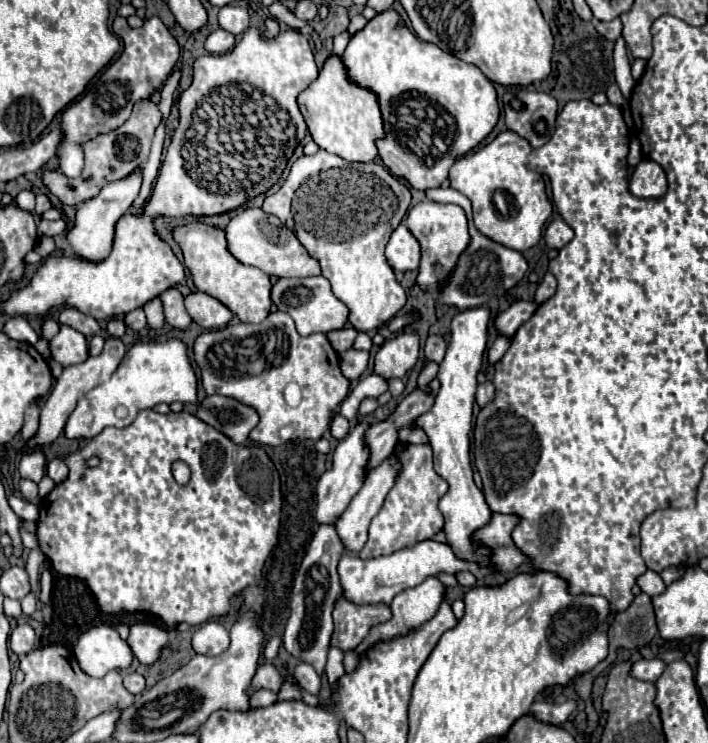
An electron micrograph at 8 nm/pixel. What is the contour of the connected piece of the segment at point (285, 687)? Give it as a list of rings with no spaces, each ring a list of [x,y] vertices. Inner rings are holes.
[[[285,679],[285,683],[281,685],[281,689],[279,689],[279,693],[277,693],[277,699],[279,699],[279,701],[293,701],[293,699],[299,701],[299,699],[301,699],[301,689],[299,689],[299,685]]]

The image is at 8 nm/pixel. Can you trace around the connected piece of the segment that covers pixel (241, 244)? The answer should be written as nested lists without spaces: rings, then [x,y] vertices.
[[[243,209],[239,215],[231,219],[231,223],[225,227],[229,251],[243,263],[253,265],[267,275],[275,277],[311,277],[319,275],[319,263],[309,257],[309,253],[303,249],[301,241],[295,237],[291,229],[287,229],[277,217],[263,213],[263,209]]]

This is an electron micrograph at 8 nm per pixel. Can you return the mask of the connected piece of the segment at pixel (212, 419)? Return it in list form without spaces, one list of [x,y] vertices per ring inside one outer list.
[[[223,395],[205,397],[205,403],[197,405],[195,415],[235,443],[245,443],[251,429],[259,423],[259,413],[255,409]]]

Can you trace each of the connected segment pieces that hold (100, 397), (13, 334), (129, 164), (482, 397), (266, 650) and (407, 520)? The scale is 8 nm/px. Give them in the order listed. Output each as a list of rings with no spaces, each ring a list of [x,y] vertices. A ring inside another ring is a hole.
[[[169,339],[163,343],[135,343],[125,353],[119,367],[111,375],[111,379],[87,391],[87,395],[79,399],[75,411],[65,423],[65,437],[67,439],[81,439],[81,437],[93,439],[109,425],[127,427],[139,411],[151,409],[157,403],[173,403],[173,401],[181,401],[181,403],[197,401],[197,377],[195,377],[195,371],[191,369],[187,347],[177,339]],[[117,405],[127,407],[129,415],[125,419],[119,419],[115,415]]]
[[[11,317],[5,327],[3,327],[3,333],[7,333],[11,339],[15,341],[27,341],[31,345],[35,345],[39,341],[39,335],[31,329],[31,325],[27,323],[25,317]]]
[[[143,99],[135,103],[135,109],[131,113],[131,117],[115,131],[111,133],[103,133],[99,137],[93,137],[91,141],[87,141],[83,145],[83,153],[85,153],[85,167],[83,173],[75,179],[69,179],[67,175],[61,173],[61,169],[43,169],[43,183],[47,185],[47,189],[63,203],[69,207],[75,207],[79,203],[89,201],[91,197],[97,197],[99,191],[109,185],[111,181],[119,181],[131,173],[135,173],[135,169],[141,169],[143,163],[149,157],[149,149],[151,149],[151,141],[153,135],[157,131],[157,127],[161,125],[161,111],[157,107],[157,103],[153,103],[153,99]]]
[[[485,381],[477,387],[477,405],[483,407],[495,399],[495,387],[491,381]]]
[[[272,637],[265,643],[265,646],[263,648],[263,656],[266,659],[270,660],[274,659],[278,654],[278,650],[281,644],[282,637]]]
[[[409,445],[401,457],[403,469],[385,497],[381,511],[373,517],[369,525],[369,541],[359,551],[361,559],[391,555],[399,549],[407,549],[417,545],[419,541],[431,539],[435,533],[443,529],[443,515],[437,509],[439,499],[447,491],[447,483],[433,471],[431,447],[429,445]]]

